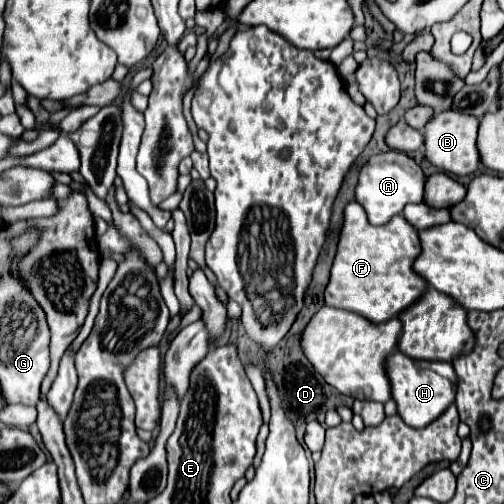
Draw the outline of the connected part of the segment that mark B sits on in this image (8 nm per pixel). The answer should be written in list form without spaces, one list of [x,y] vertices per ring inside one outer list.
[[[457,111],[439,113],[433,121],[429,121],[423,129],[423,145],[425,145],[425,159],[435,165],[439,171],[453,173],[453,175],[471,175],[479,169],[481,161],[477,155],[477,127],[479,119],[471,115],[463,115]]]

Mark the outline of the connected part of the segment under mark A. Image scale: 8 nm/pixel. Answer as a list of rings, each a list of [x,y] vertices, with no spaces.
[[[385,151],[373,155],[359,171],[359,181],[355,187],[355,201],[365,209],[371,225],[387,223],[393,215],[399,215],[407,203],[423,201],[425,175],[421,167],[401,151]]]

